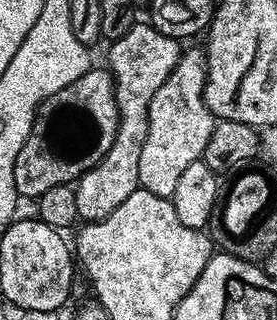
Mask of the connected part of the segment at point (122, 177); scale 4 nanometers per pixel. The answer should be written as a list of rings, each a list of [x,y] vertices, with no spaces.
[[[137,23],[125,35],[110,42],[111,50],[107,53],[106,68],[115,81],[115,98],[119,108],[119,130],[113,147],[97,163],[97,167],[86,169],[83,176],[74,182],[77,195],[77,215],[79,221],[100,221],[105,215],[117,211],[133,191],[140,188],[139,160],[141,159],[141,135],[147,132],[147,112],[157,87],[169,79],[171,68],[179,62],[181,45],[169,35],[161,35],[149,23]]]

